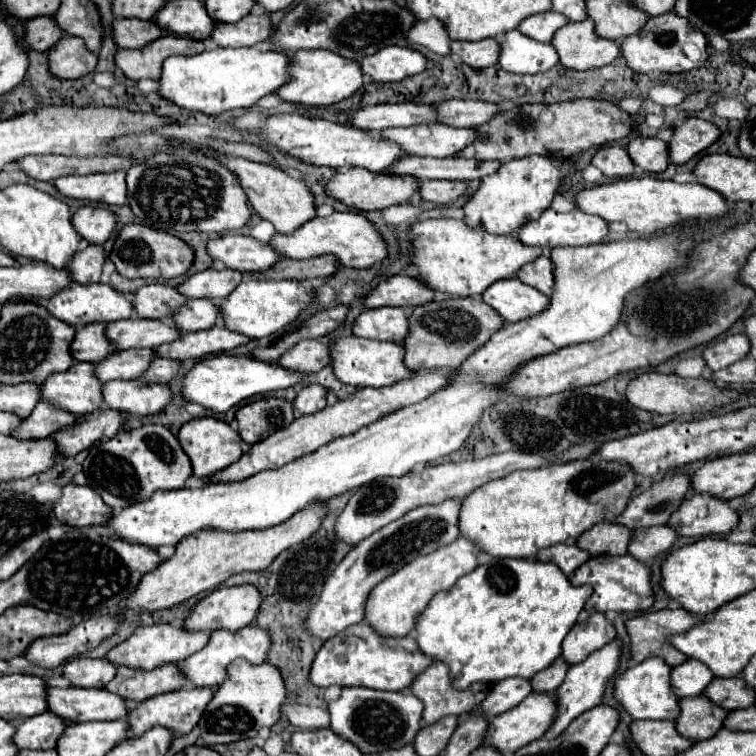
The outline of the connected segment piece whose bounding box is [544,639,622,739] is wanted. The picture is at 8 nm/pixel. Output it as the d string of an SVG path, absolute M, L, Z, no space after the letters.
M618 639L610 641L608 645L604 645L602 649L590 653L582 663L576 663L568 669L566 673L566 679L564 683L556 689L556 701L558 701L558 715L556 715L556 721L554 725L546 731L546 739L554 739L558 737L568 725L572 719L576 719L580 713L596 707L602 703L602 695L604 695L604 689L608 685L608 681L614 677L614 673L618 671L620 667L620 655L622 655L622 643Z

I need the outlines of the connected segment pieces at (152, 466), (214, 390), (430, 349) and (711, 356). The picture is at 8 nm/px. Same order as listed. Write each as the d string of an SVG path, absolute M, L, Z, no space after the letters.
M142 425L130 431L122 429L112 439L102 439L98 443L88 449L84 475L88 477L88 485L114 511L150 499L158 489L182 489L192 475L190 457L186 457L178 437L164 425Z
M216 355L216 357L206 357L206 359L200 359L198 363L194 363L194 367L180 381L180 395L184 397L184 401L198 403L212 413L226 413L230 407L234 407L236 403L240 403L242 399L246 399L250 395L286 389L286 387L298 383L298 379L302 379L302 375L290 373L272 363L262 363L262 361L256 361L250 357Z
M466 297L466 299L448 299L448 301L434 301L426 305L412 307L408 311L410 319L410 333L406 337L404 345L404 365L410 371L422 371L422 369L434 369L434 367L448 367L454 369L474 353L474 349L482 347L488 337L502 329L504 321L502 317L490 309L480 299Z
M728 335L708 345L700 357L706 361L706 365L712 371L718 371L718 369L726 369L732 363L744 359L748 351L750 351L750 343L744 335Z

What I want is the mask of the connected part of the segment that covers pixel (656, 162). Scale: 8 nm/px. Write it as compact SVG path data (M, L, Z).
M636 137L628 143L628 155L636 167L648 173L662 173L668 159L668 145L658 137Z

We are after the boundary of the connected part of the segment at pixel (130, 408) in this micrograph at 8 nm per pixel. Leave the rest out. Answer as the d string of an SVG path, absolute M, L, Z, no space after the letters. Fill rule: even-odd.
M140 379L132 381L108 381L102 385L104 407L132 413L132 415L154 415L170 403L170 391L166 385L146 385Z

